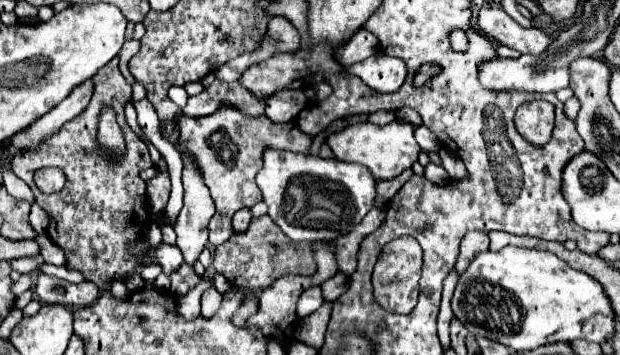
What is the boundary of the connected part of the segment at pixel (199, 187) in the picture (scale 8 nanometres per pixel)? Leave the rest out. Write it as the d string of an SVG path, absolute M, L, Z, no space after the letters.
M186 157L184 159L184 207L176 221L176 235L178 235L178 249L184 255L184 261L192 267L208 241L208 221L214 215L214 203L208 193L208 187L202 181L198 167Z

